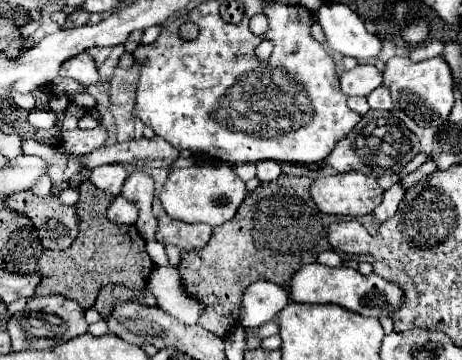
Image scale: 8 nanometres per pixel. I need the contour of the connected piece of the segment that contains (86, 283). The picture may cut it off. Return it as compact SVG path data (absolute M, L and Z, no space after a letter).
M85 180L79 186L81 198L77 202L81 226L75 242L61 252L45 250L39 258L39 272L43 276L35 296L59 294L63 298L75 300L83 310L91 308L99 290L107 284L121 284L131 290L145 290L147 278L153 270L153 262L145 252L145 240L135 226L119 226L107 220L105 212L113 196L97 190L93 182Z

